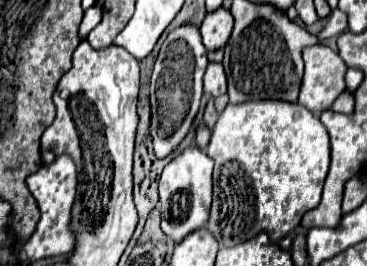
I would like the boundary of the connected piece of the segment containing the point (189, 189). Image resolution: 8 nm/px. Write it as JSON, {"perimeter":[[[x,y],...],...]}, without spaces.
{"perimeter":[[[196,144],[184,148],[176,158],[172,158],[160,174],[160,210],[162,210],[162,230],[174,242],[180,242],[186,234],[202,228],[208,222],[210,202],[212,202],[212,168],[214,160]]]}

